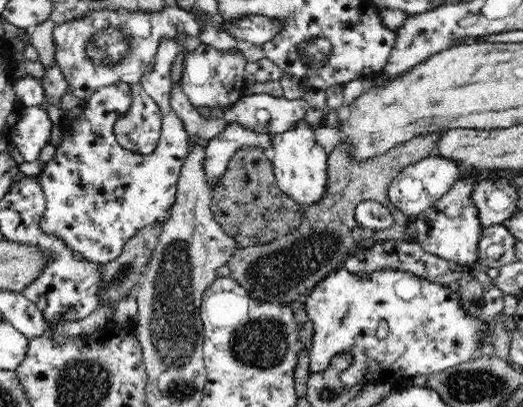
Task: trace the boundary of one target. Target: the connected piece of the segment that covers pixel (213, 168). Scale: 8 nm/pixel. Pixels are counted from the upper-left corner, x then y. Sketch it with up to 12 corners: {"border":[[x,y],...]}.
{"border":[[237,122],[205,145],[204,169],[212,187],[243,146],[272,151],[272,134]]}

